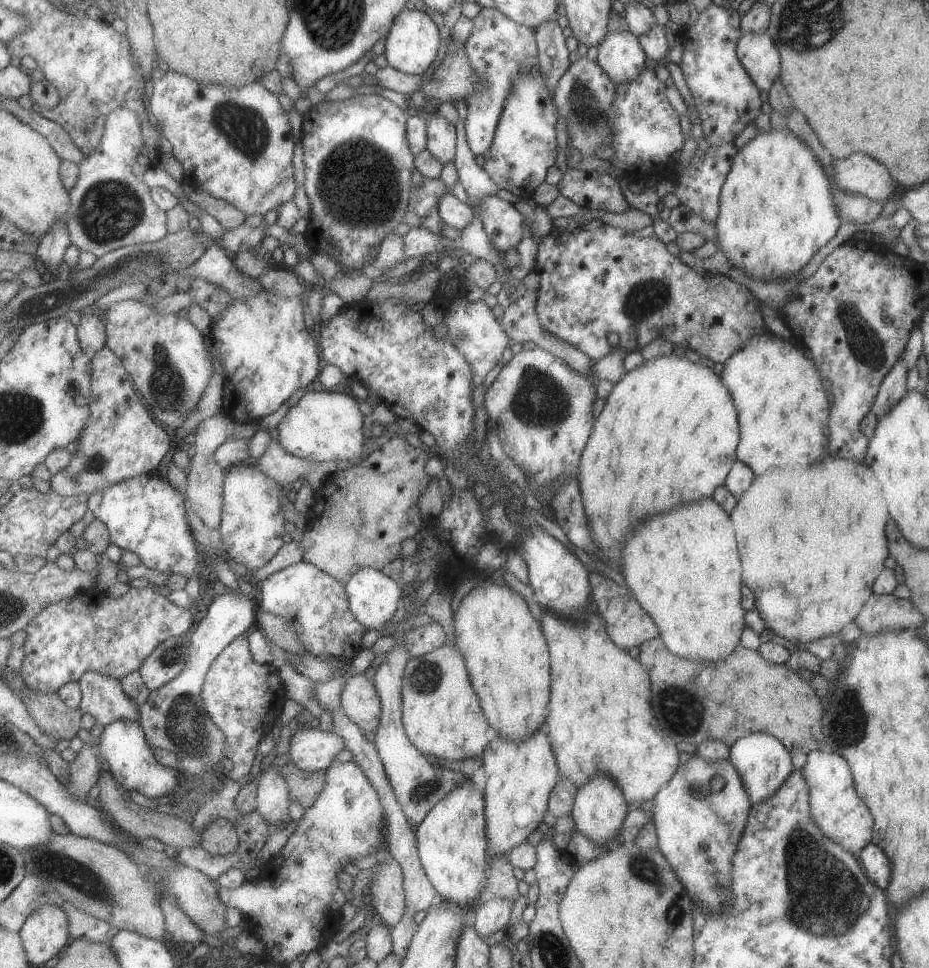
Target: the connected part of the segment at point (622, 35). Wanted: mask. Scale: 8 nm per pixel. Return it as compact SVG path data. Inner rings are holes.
M608 32L597 47L597 59L601 70L613 84L635 80L645 67L645 54L631 32Z

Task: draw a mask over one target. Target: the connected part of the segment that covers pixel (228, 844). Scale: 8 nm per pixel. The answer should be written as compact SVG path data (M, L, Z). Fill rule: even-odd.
M215 818L203 826L200 838L204 854L210 856L233 853L238 844L233 824L223 818Z

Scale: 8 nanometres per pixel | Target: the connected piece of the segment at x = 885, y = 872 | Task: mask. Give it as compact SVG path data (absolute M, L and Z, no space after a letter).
M868 843L859 854L856 855L867 878L879 886L880 890L885 890L891 880L890 862L881 848L875 844Z

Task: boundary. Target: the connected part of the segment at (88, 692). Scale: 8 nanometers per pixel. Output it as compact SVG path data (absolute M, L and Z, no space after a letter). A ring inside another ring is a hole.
M86 671L77 680L81 699L78 709L89 714L97 724L106 726L115 720L138 721L138 708L125 696L115 678Z

